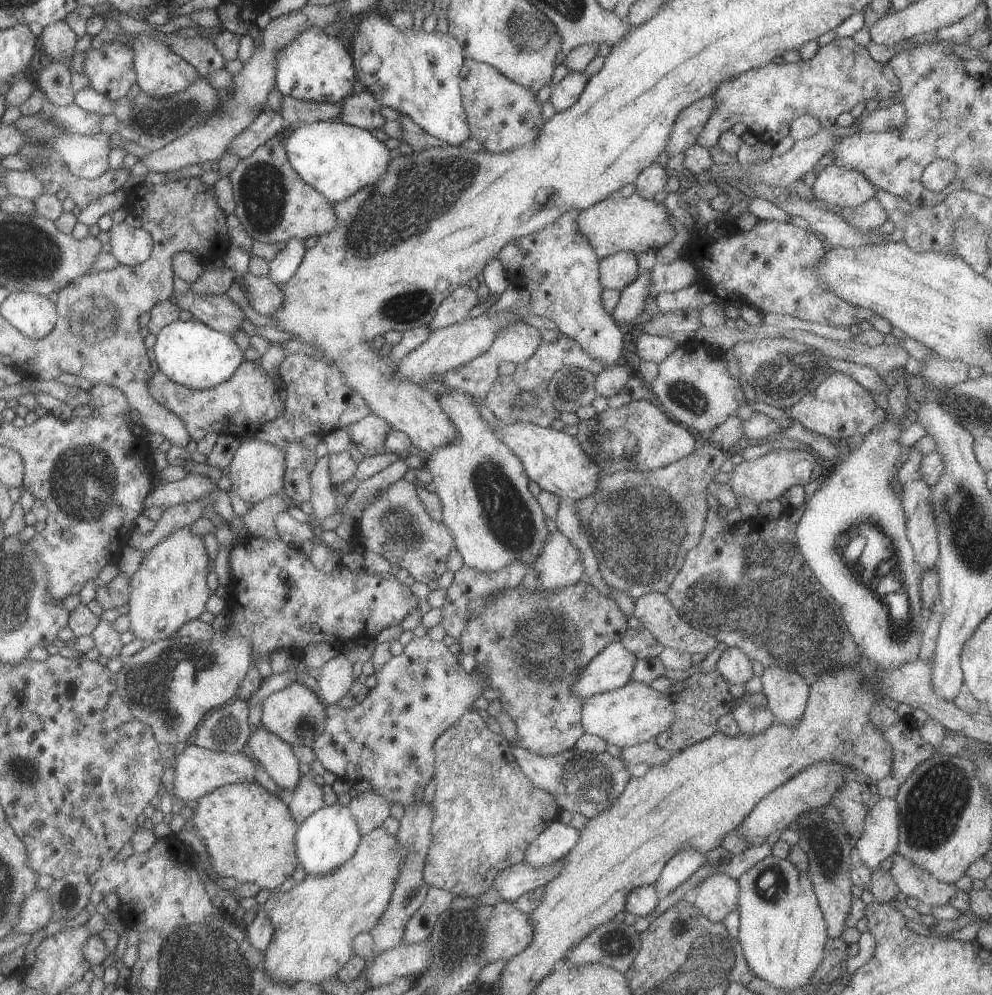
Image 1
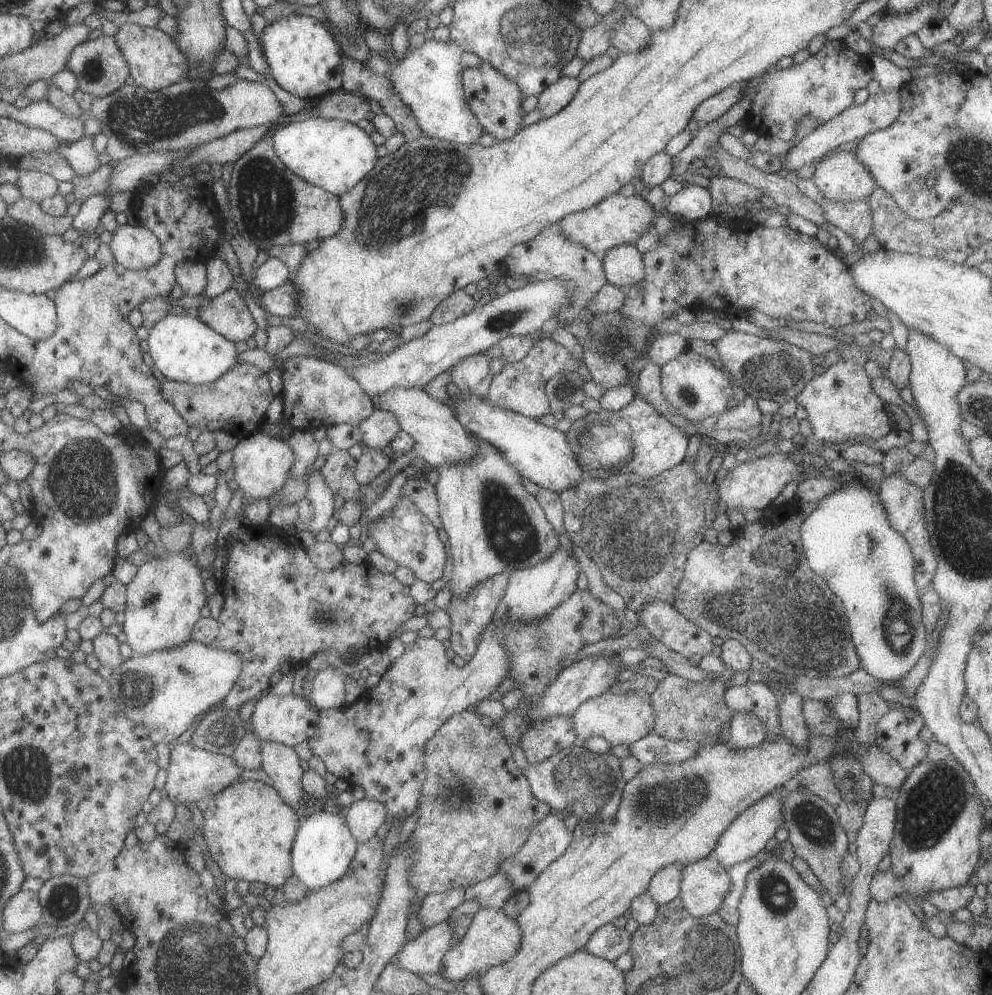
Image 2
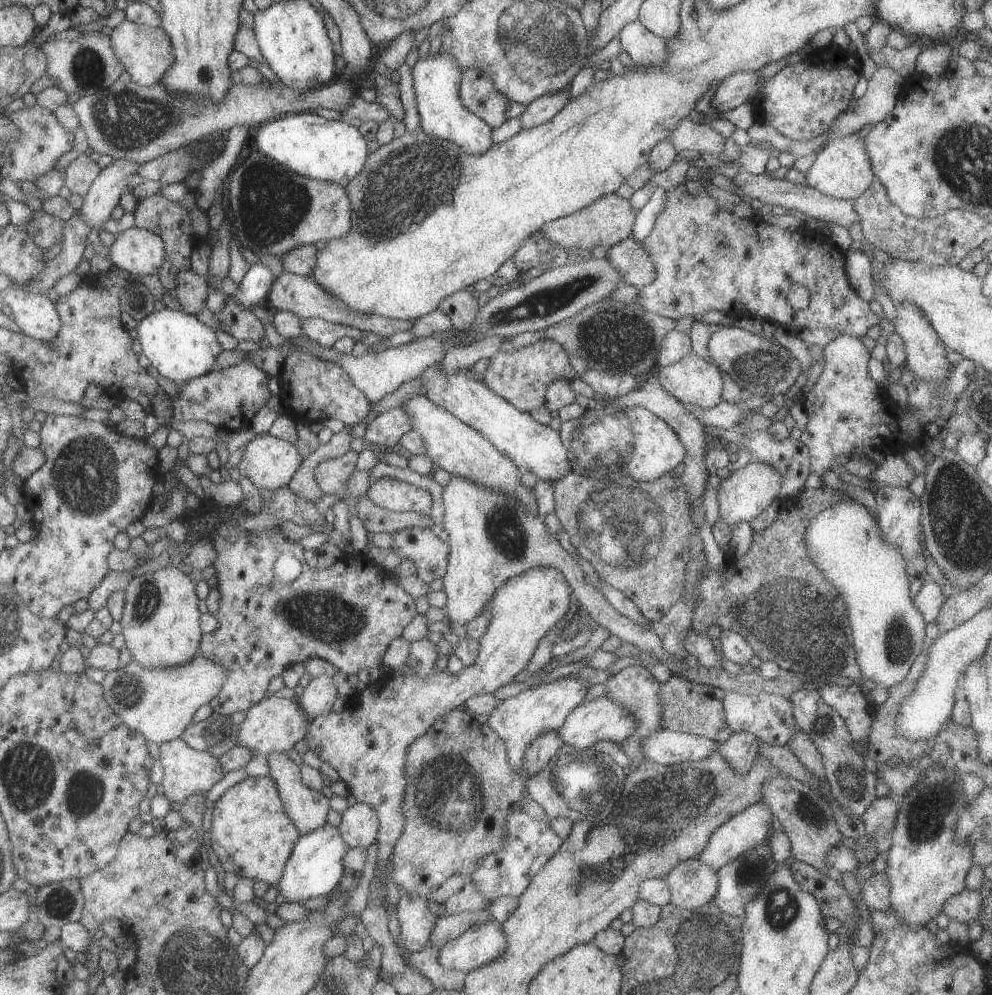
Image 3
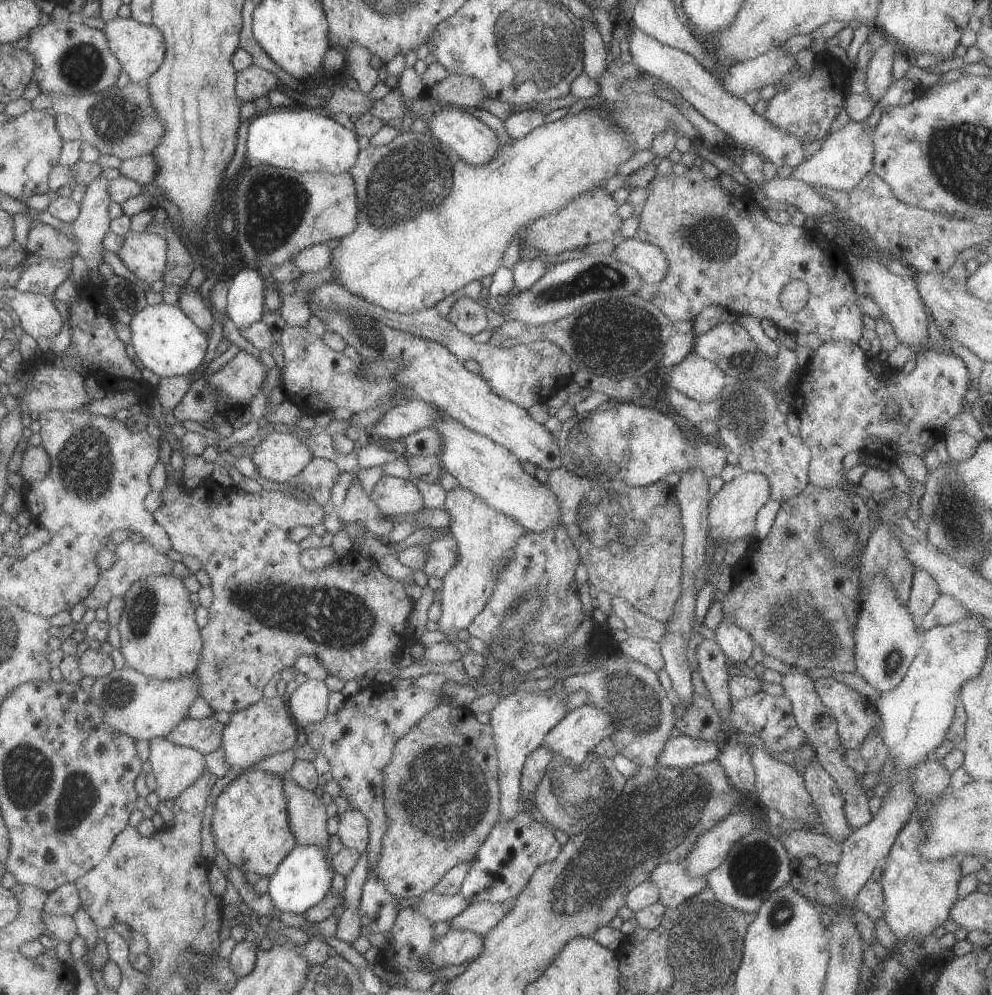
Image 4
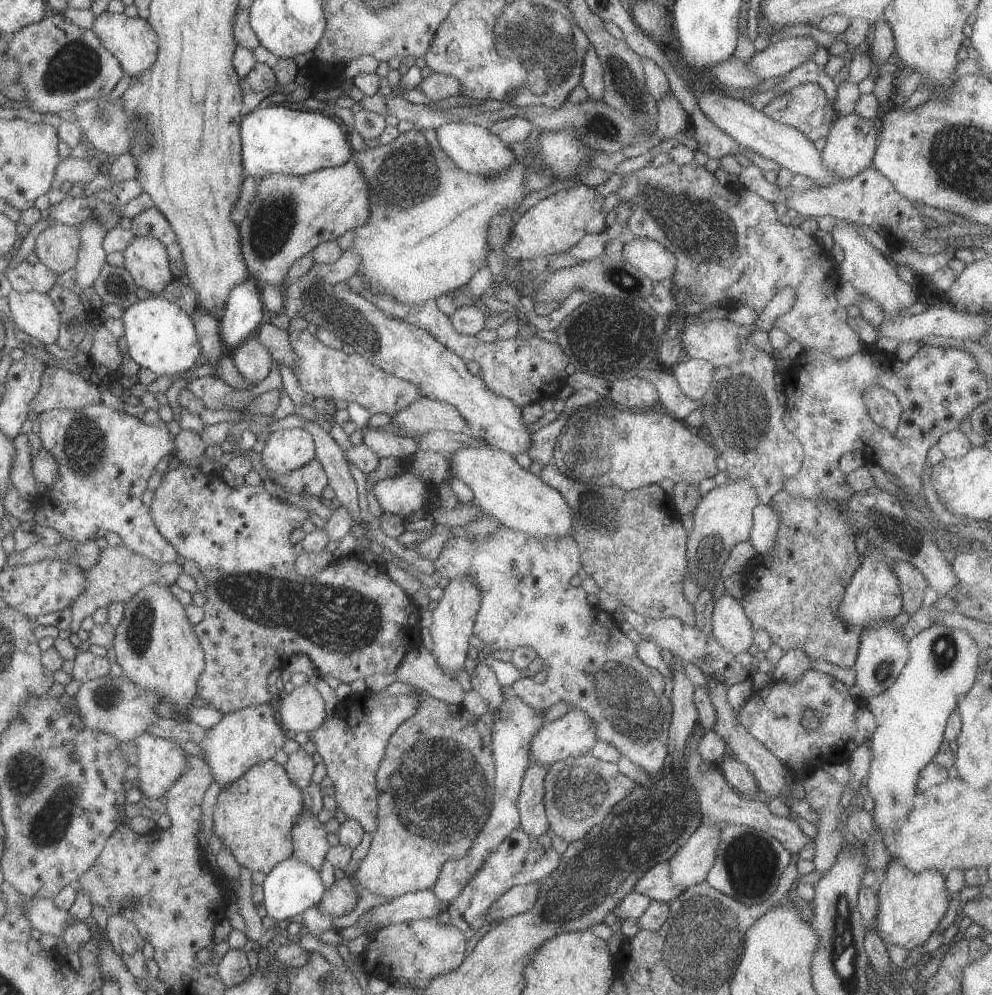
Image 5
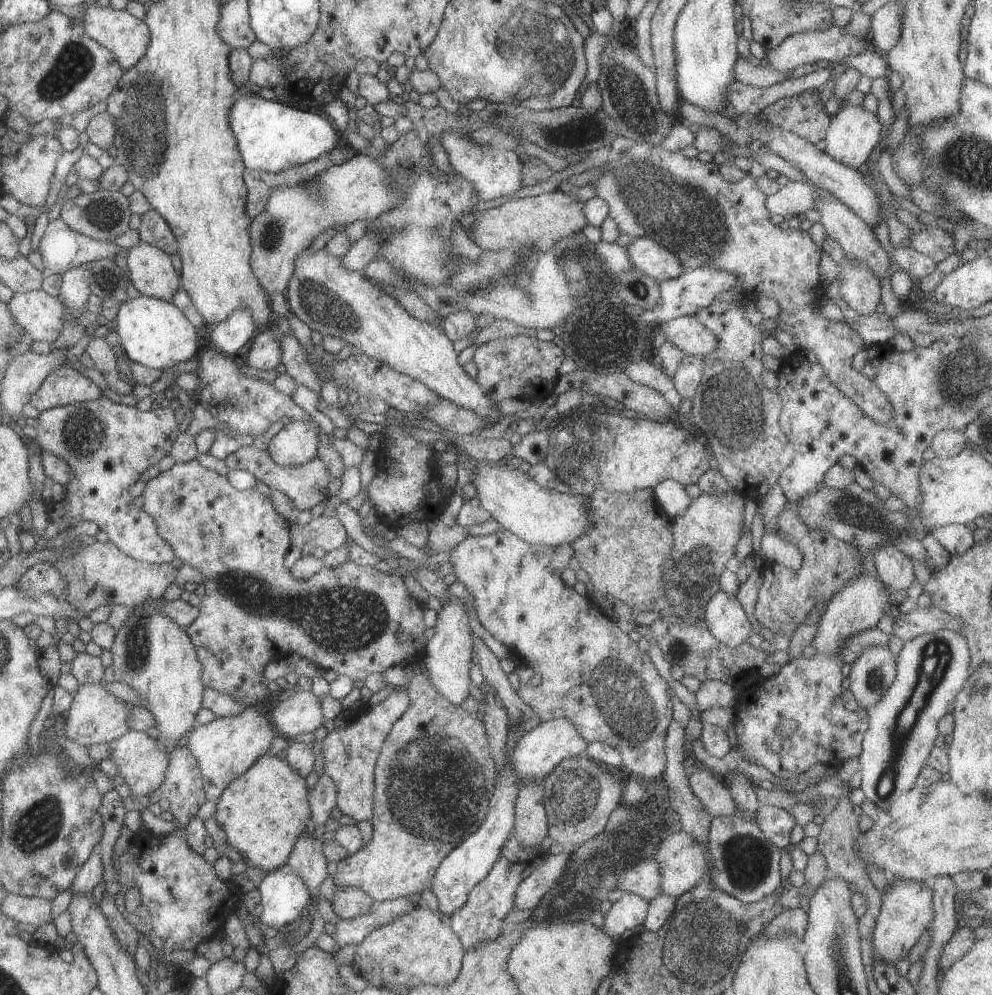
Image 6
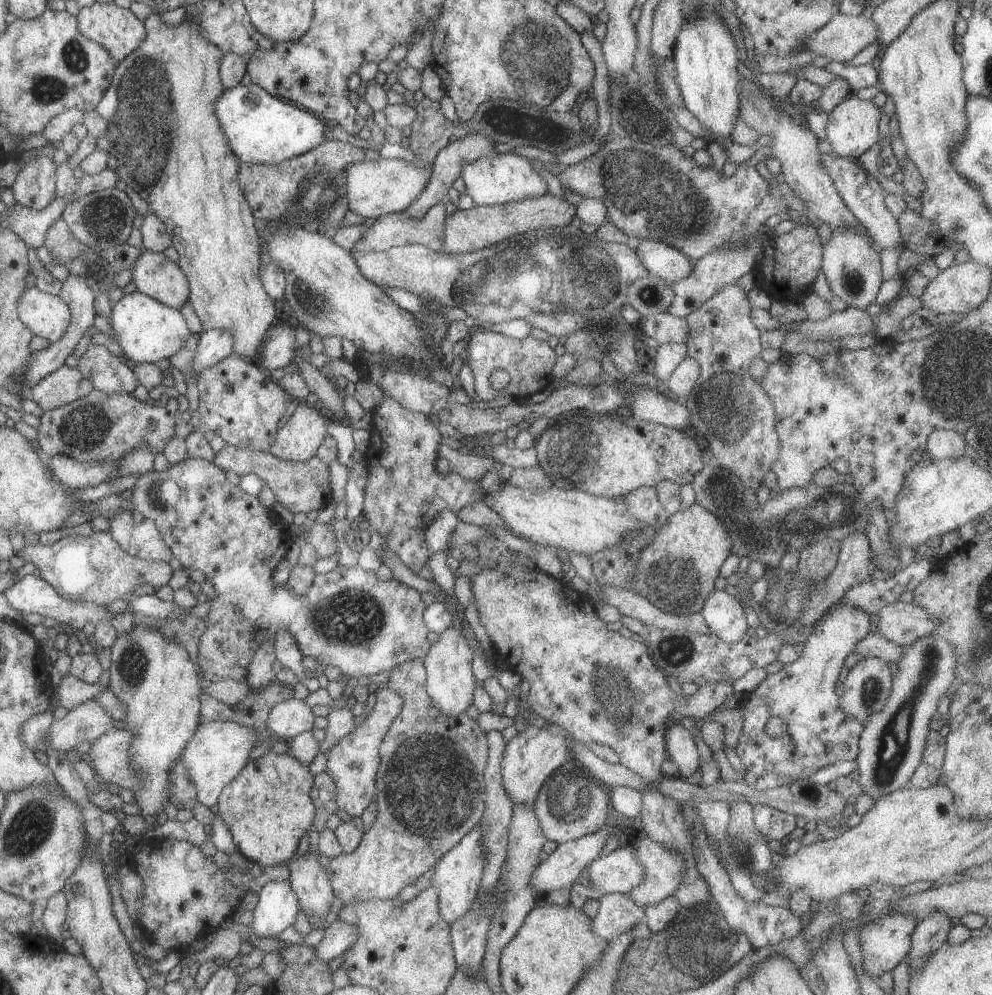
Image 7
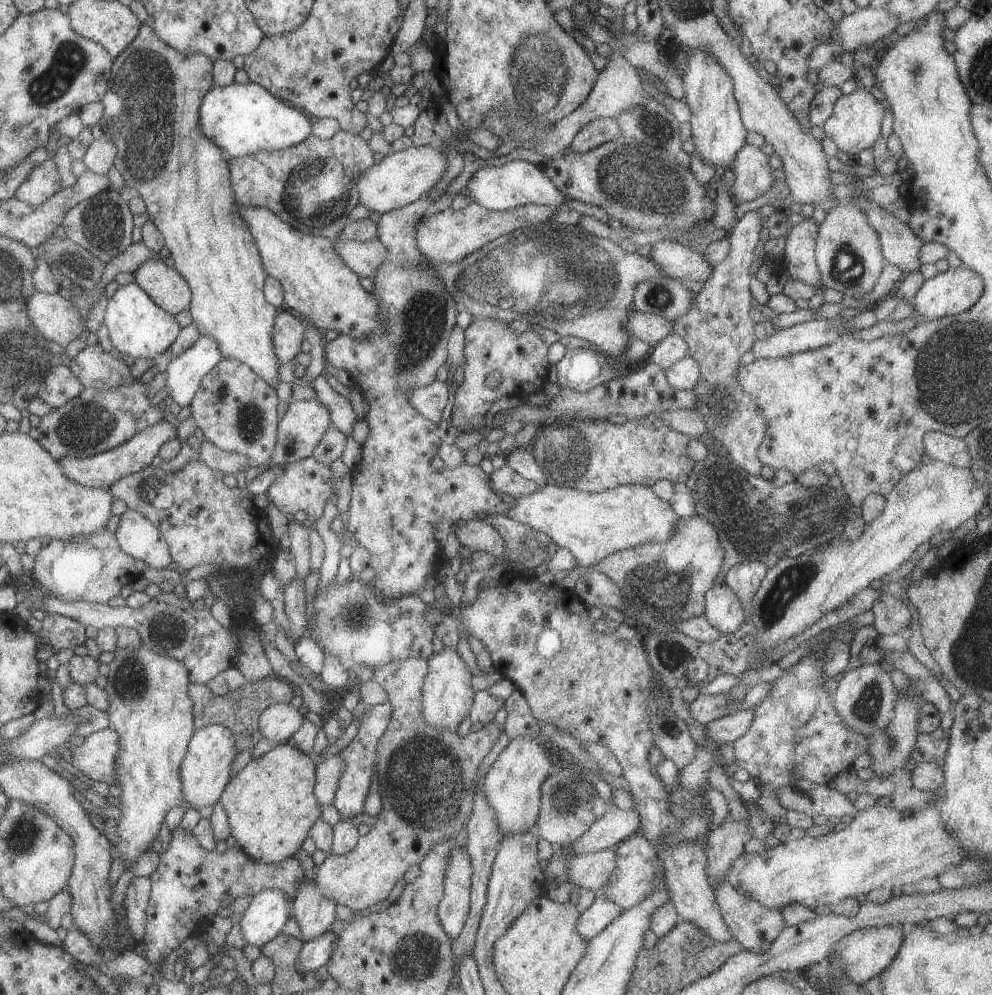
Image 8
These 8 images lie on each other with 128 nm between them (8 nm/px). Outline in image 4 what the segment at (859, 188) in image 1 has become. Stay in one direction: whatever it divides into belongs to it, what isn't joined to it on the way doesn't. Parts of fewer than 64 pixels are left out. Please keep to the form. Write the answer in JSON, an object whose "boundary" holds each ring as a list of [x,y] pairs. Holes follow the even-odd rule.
{"boundary":[[[850,120],[838,131],[830,131],[823,140],[822,149],[818,154],[808,157],[798,168],[794,168],[794,179],[800,178],[806,184],[823,185],[834,191],[850,192],[861,182],[861,179],[873,171],[875,129],[866,121]],[[798,174],[798,176],[796,176]]]}

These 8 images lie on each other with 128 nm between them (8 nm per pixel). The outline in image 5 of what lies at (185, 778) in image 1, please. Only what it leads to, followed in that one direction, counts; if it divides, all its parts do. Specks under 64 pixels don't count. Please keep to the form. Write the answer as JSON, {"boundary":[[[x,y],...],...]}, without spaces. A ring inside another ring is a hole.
{"boundary":[[[150,733],[134,738],[138,784],[143,797],[163,800],[168,790],[186,774],[188,754],[179,744]]]}

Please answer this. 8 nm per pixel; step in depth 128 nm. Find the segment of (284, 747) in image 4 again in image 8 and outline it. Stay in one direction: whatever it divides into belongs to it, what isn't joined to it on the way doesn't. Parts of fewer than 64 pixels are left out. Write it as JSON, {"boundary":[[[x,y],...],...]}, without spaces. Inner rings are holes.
{"boundary":[[[212,724],[201,729],[195,729],[180,770],[183,786],[183,805],[200,809],[203,806],[216,804],[233,776],[232,764],[234,764],[236,756],[238,756],[236,740],[234,740],[230,728]]]}

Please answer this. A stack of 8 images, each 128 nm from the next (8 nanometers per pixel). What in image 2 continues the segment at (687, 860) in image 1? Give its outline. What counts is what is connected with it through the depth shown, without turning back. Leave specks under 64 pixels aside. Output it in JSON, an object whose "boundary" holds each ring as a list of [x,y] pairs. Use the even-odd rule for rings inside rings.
{"boundary":[[[668,864],[654,875],[648,891],[652,894],[656,904],[668,904],[679,896],[680,880],[682,880],[684,868],[686,868],[684,864]]]}

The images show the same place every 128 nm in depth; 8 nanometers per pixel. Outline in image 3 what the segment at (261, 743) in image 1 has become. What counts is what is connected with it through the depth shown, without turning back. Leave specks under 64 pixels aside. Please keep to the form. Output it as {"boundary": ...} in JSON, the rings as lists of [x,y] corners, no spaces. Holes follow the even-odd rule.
{"boundary":[[[272,752],[266,758],[270,765],[269,777],[276,782],[286,814],[296,824],[300,834],[308,834],[312,830],[322,828],[326,824],[326,814],[330,810],[329,799],[322,792],[316,792],[302,782],[300,765],[296,764],[294,760],[290,760],[288,752]]]}

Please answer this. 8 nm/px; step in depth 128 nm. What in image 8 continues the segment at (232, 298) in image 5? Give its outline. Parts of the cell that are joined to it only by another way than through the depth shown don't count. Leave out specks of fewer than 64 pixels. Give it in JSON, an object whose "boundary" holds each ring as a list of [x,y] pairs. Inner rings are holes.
{"boundary":[[[200,336],[182,356],[173,358],[166,370],[166,388],[172,401],[182,408],[188,406],[204,375],[222,358],[220,346],[210,336]]]}

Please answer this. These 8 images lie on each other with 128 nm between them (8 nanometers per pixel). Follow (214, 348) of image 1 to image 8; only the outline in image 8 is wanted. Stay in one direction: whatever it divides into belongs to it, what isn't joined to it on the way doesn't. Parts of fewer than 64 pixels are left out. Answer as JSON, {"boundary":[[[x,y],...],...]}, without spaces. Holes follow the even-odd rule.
{"boundary":[[[136,281],[119,286],[114,296],[108,300],[103,323],[108,328],[113,346],[123,355],[136,359],[154,359],[163,354],[176,342],[181,331],[176,316],[162,310]]]}

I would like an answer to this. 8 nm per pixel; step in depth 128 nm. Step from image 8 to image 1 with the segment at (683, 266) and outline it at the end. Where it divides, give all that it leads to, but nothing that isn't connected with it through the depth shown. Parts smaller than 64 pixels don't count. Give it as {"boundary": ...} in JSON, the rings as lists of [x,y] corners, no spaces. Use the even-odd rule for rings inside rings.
{"boundary":[[[617,252],[600,259],[600,284],[605,289],[622,292],[640,273],[639,259],[632,252]]]}

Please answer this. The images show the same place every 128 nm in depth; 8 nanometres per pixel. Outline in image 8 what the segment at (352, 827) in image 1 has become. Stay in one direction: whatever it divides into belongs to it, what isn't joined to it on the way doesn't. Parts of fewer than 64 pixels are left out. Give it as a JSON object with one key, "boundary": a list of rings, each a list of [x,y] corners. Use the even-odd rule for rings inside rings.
{"boundary":[[[282,890],[256,893],[248,910],[237,918],[246,945],[259,947],[270,942],[282,932],[292,914],[292,902]]]}

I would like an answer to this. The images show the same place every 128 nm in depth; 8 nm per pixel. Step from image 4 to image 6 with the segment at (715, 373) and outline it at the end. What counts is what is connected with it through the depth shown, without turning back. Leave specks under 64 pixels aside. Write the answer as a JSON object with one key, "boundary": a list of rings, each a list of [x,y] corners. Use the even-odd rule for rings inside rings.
{"boundary":[[[685,355],[674,372],[674,384],[678,394],[685,398],[694,398],[696,389],[701,385],[704,376],[704,358],[696,355]]]}

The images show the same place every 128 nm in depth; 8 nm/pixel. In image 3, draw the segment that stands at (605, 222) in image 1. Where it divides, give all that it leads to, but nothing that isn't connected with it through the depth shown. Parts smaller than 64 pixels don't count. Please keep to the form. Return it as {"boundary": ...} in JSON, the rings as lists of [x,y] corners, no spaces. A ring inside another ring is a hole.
{"boundary":[[[610,193],[601,196],[590,206],[586,206],[570,216],[560,217],[554,222],[543,224],[541,230],[544,232],[544,236],[556,246],[576,247],[590,251],[596,246],[611,247],[632,237],[632,227],[636,222],[636,216],[638,216],[638,210],[633,209],[629,200],[618,197],[616,193]]]}

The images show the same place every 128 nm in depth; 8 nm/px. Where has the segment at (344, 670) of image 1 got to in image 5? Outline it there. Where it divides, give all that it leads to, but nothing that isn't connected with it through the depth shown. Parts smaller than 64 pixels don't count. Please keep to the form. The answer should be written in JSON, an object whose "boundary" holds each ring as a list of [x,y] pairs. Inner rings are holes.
{"boundary":[[[309,682],[292,690],[282,698],[282,704],[277,714],[280,714],[280,724],[289,735],[307,734],[322,726],[326,718],[324,699],[318,689]]]}

